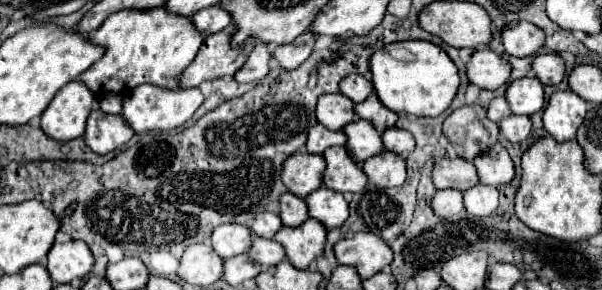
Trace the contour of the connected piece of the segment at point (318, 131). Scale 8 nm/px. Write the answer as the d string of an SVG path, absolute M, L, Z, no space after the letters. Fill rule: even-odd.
M315 124L309 130L307 152L311 152L311 154L323 154L331 146L345 146L345 142L347 142L347 138L345 138L343 130L335 132L335 130L325 128L323 124Z

